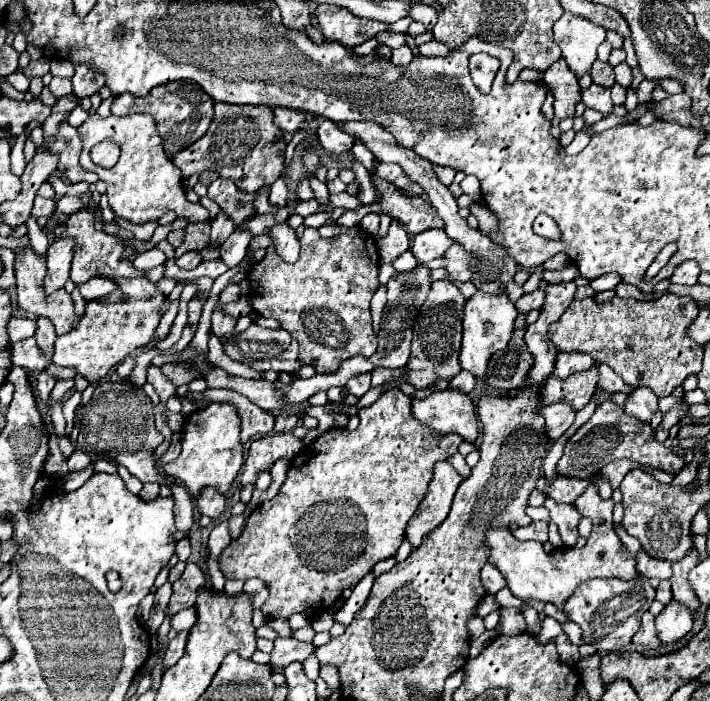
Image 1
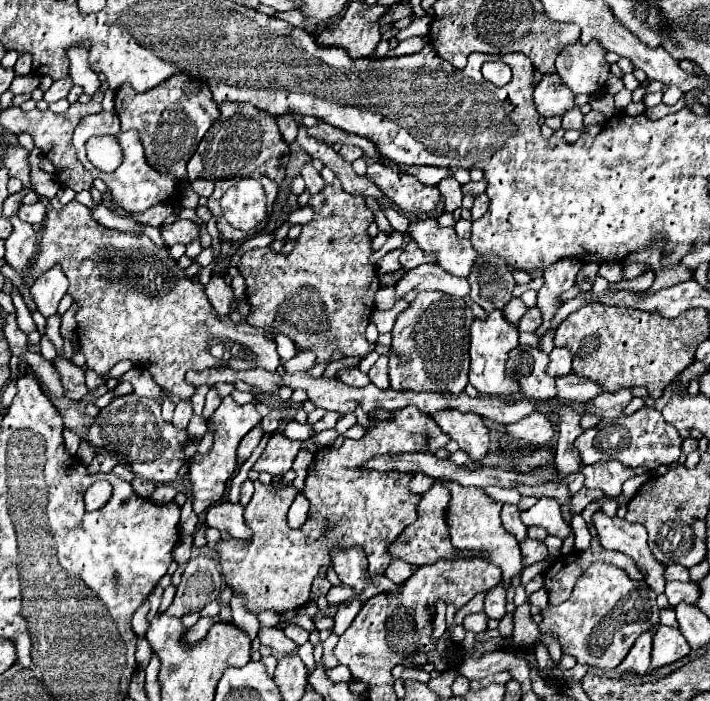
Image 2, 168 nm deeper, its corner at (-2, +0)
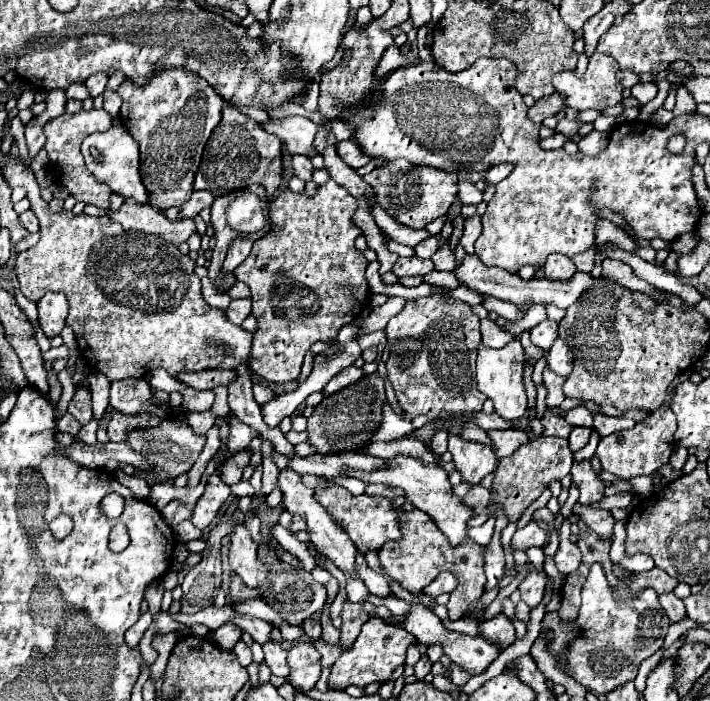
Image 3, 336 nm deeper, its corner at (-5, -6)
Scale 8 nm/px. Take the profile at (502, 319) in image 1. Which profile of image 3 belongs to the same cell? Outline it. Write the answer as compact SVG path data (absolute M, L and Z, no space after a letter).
M518 338L500 350L488 348L484 344L478 348L478 366L476 366L478 390L494 402L496 414L500 414L504 420L518 420L524 416L524 412L528 408L526 390L524 390L524 382L522 382L522 358L524 358L524 350L522 350L522 344Z

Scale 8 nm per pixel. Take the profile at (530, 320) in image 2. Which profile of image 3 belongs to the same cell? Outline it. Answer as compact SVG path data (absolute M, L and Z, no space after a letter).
M544 320L530 330L530 336L536 346L540 346L542 350L548 350L552 342L558 338L558 324L554 320Z

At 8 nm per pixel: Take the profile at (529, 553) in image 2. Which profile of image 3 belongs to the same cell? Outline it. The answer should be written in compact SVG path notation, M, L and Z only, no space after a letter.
M530 568L528 578L518 586L522 600L528 604L528 608L536 608L542 602L544 586L546 586L546 578L542 574L538 574L534 568Z

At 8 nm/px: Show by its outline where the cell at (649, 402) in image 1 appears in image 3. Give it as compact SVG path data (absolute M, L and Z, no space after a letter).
M576 406L572 410L568 410L564 414L564 420L570 424L570 426L586 426L586 428L592 428L592 414L586 406Z

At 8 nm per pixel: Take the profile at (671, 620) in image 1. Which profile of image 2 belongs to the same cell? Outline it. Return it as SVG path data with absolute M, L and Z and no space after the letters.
M659 626L657 634L653 638L653 654L651 654L651 668L649 670L677 662L679 658L687 656L689 652L691 652L691 646L687 644L687 640L679 632L679 628Z

